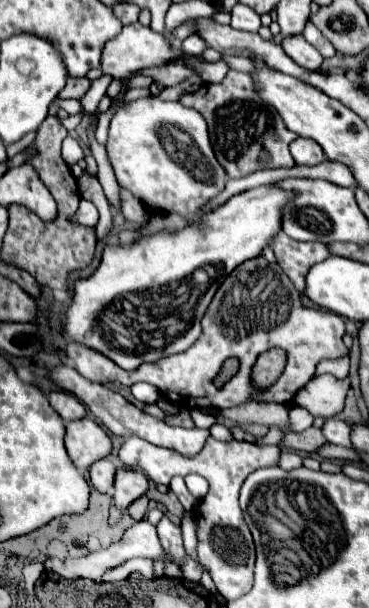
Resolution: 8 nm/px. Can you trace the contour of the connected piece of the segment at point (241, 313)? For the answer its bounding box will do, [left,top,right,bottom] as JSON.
[64,231,348,409]

